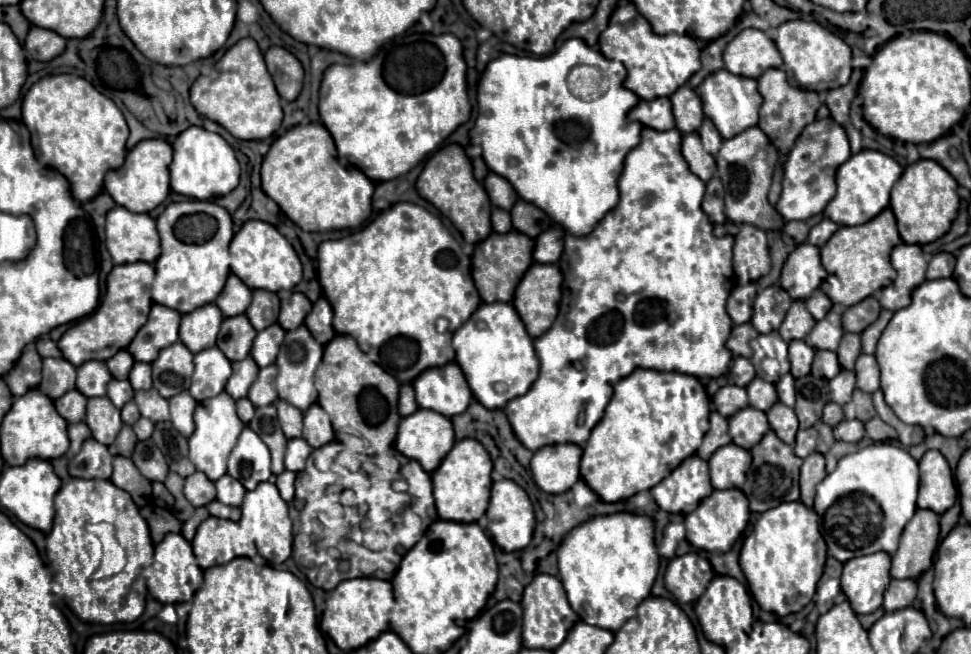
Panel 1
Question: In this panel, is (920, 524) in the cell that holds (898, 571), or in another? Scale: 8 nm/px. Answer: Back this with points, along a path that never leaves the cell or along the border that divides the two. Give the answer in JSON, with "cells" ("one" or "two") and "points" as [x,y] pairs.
{"cells":"one","points":[[908,547]]}

